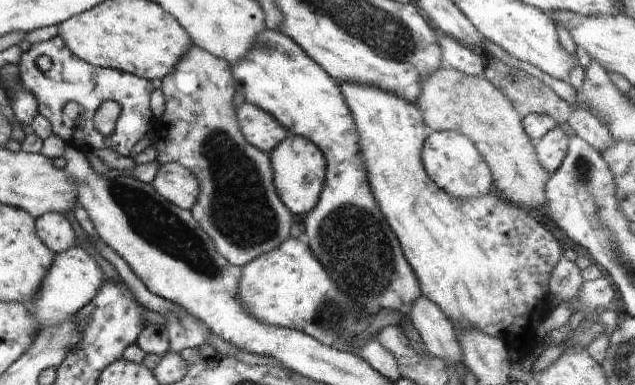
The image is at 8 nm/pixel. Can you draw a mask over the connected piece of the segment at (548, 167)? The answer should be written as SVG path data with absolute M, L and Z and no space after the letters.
M559 126L550 130L534 147L538 163L541 168L550 176L558 171L567 152L568 136Z

